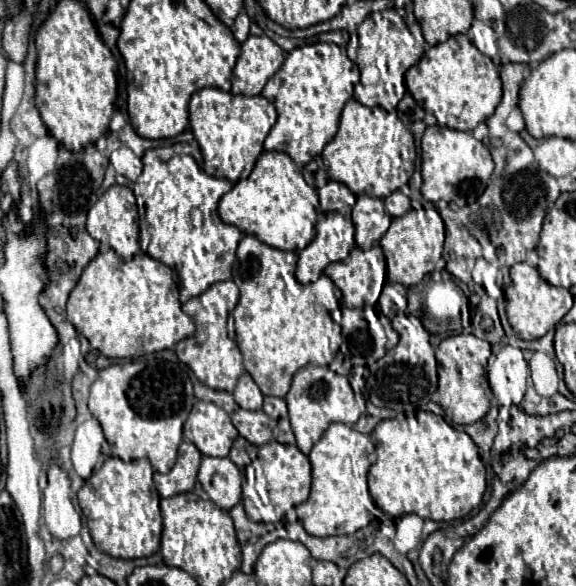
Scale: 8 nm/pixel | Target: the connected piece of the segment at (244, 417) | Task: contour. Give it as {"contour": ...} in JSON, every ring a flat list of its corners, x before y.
{"contour":[[237,408,231,414,231,420,233,420,233,426,239,430,239,434,255,446,263,446,273,438,271,418,263,410]]}

